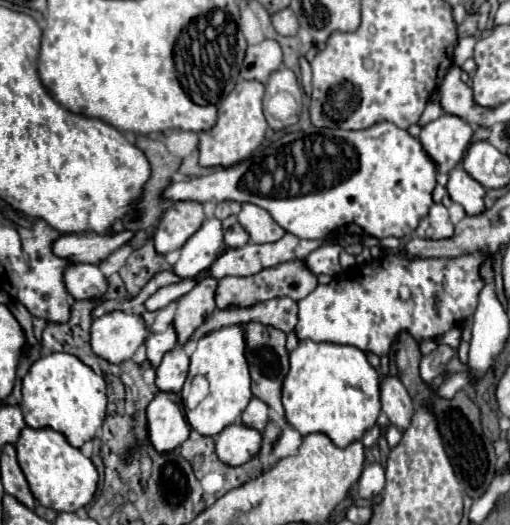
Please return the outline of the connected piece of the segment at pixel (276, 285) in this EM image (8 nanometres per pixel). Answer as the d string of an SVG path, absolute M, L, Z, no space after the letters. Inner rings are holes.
M301 260L285 262L281 266L263 270L249 278L235 278L235 276L221 278L219 288L217 288L217 308L225 310L231 304L239 306L239 308L247 308L247 306L257 304L259 300L269 300L269 298L277 298L277 296L285 296L285 294L297 294L297 300L301 300L309 292L313 292L315 286L317 286L317 278L303 266Z

